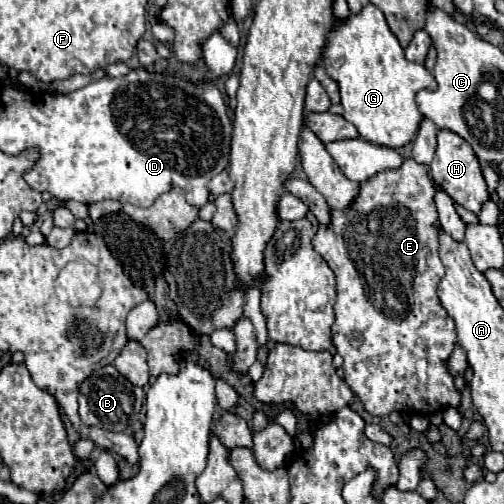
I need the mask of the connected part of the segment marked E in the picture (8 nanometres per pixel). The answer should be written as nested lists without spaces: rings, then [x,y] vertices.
[[[407,158],[397,170],[385,170],[359,186],[355,200],[343,210],[331,210],[331,224],[319,226],[313,248],[329,264],[337,278],[333,344],[343,356],[345,382],[375,416],[393,410],[431,416],[449,406],[461,404],[461,392],[449,374],[449,356],[457,346],[455,324],[437,298],[437,284],[445,270],[439,260],[439,224],[433,208],[433,182],[429,168]]]

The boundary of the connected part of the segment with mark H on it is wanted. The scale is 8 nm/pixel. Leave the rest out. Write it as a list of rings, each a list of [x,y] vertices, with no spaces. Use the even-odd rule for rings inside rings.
[[[439,130],[437,134],[437,150],[435,150],[435,158],[431,162],[431,176],[435,182],[439,182],[443,186],[443,190],[461,206],[465,206],[471,212],[479,212],[481,204],[489,198],[485,180],[483,180],[483,170],[479,164],[479,158],[475,156],[473,148],[455,132],[449,130]]]

